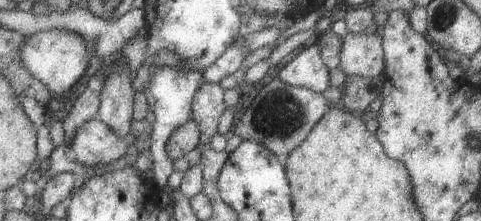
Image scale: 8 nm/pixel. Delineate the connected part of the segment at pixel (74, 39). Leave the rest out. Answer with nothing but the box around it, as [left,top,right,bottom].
[25,29,91,94]

